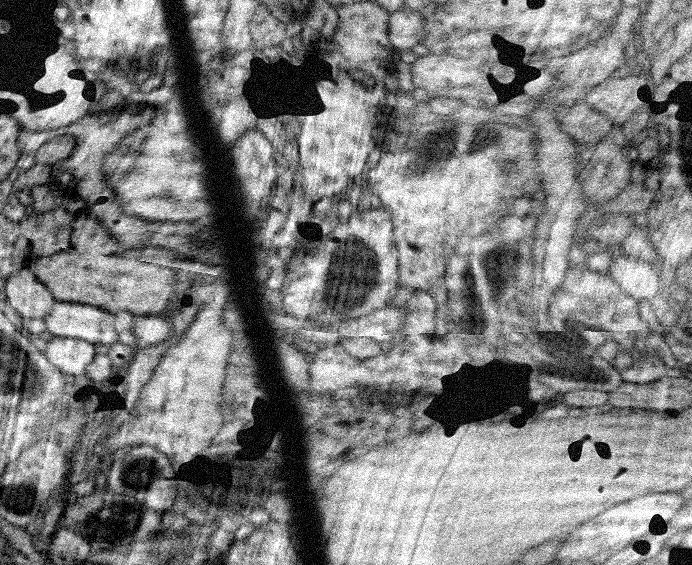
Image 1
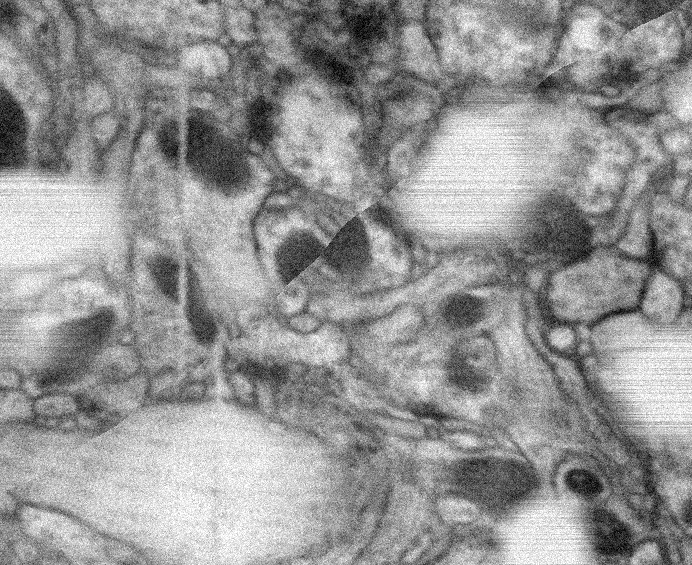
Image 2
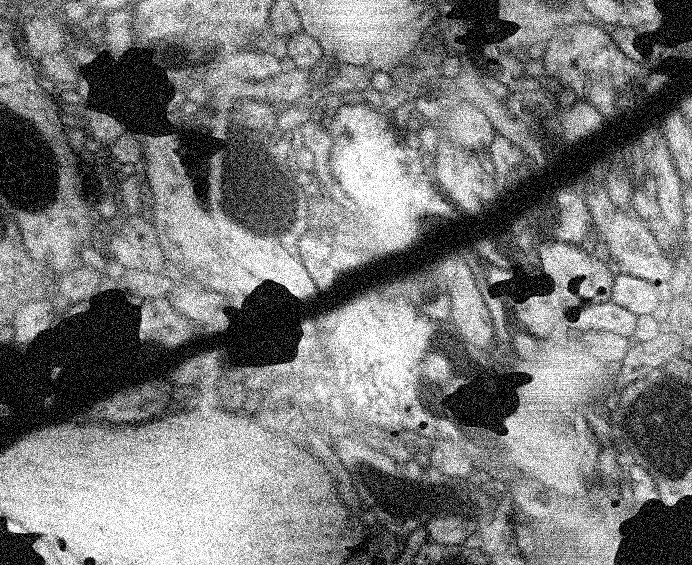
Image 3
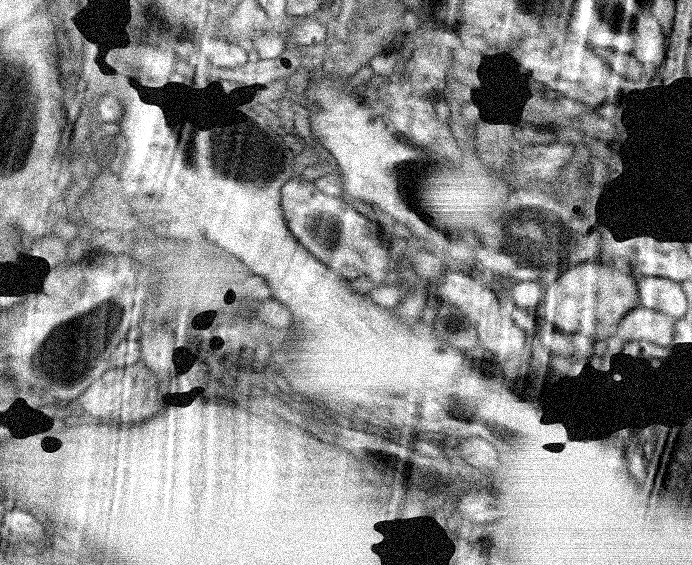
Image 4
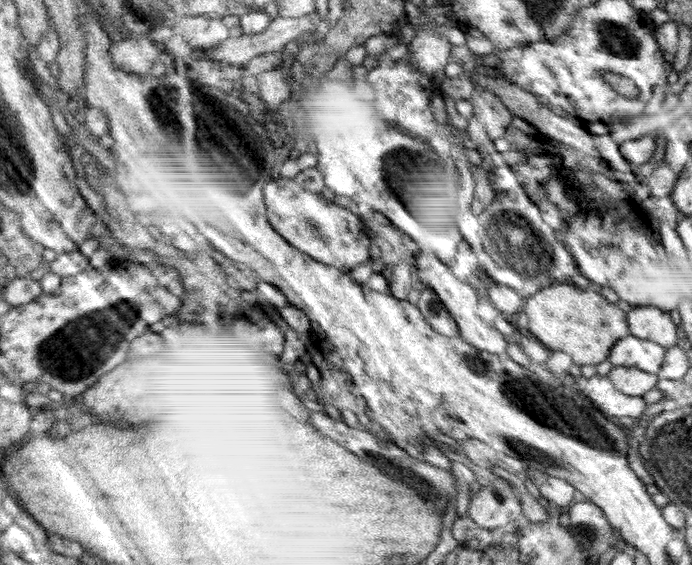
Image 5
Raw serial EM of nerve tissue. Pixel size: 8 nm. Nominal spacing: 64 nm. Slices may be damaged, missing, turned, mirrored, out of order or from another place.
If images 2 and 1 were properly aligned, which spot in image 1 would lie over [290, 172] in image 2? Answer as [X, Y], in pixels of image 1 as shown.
[355, 171]

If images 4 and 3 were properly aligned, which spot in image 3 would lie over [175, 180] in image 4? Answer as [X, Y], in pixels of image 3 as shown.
[195, 230]

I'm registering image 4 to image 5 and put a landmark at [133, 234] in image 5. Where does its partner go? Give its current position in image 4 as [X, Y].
[119, 220]

